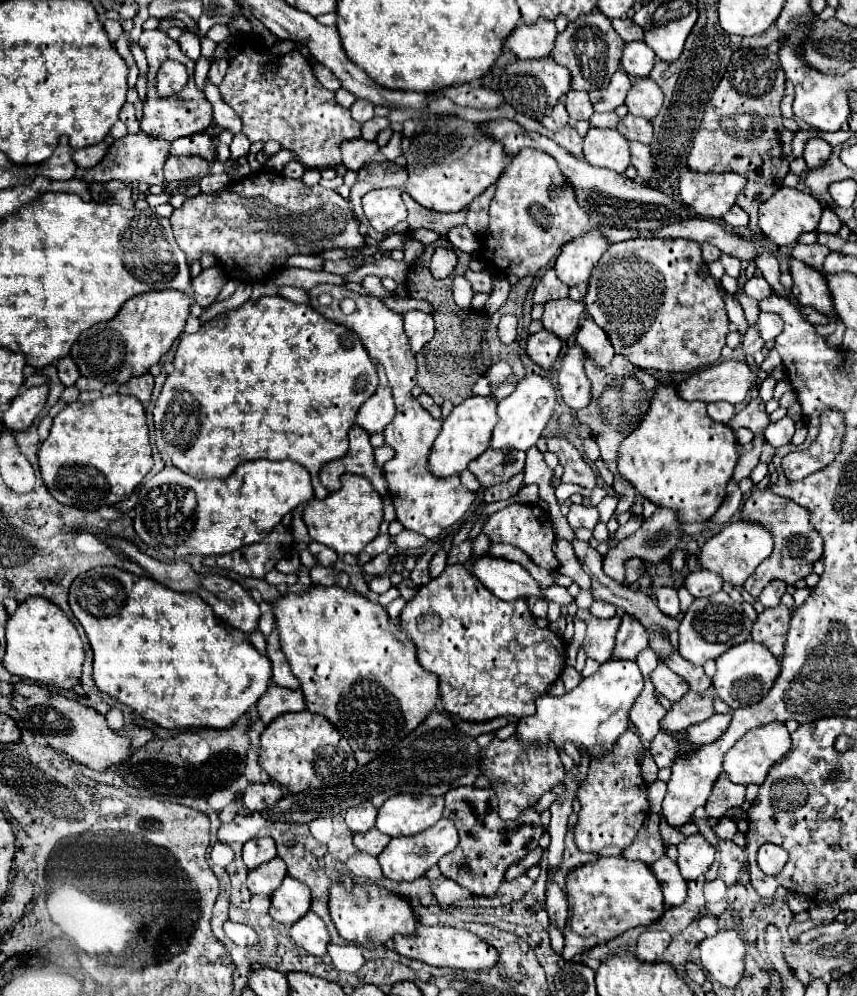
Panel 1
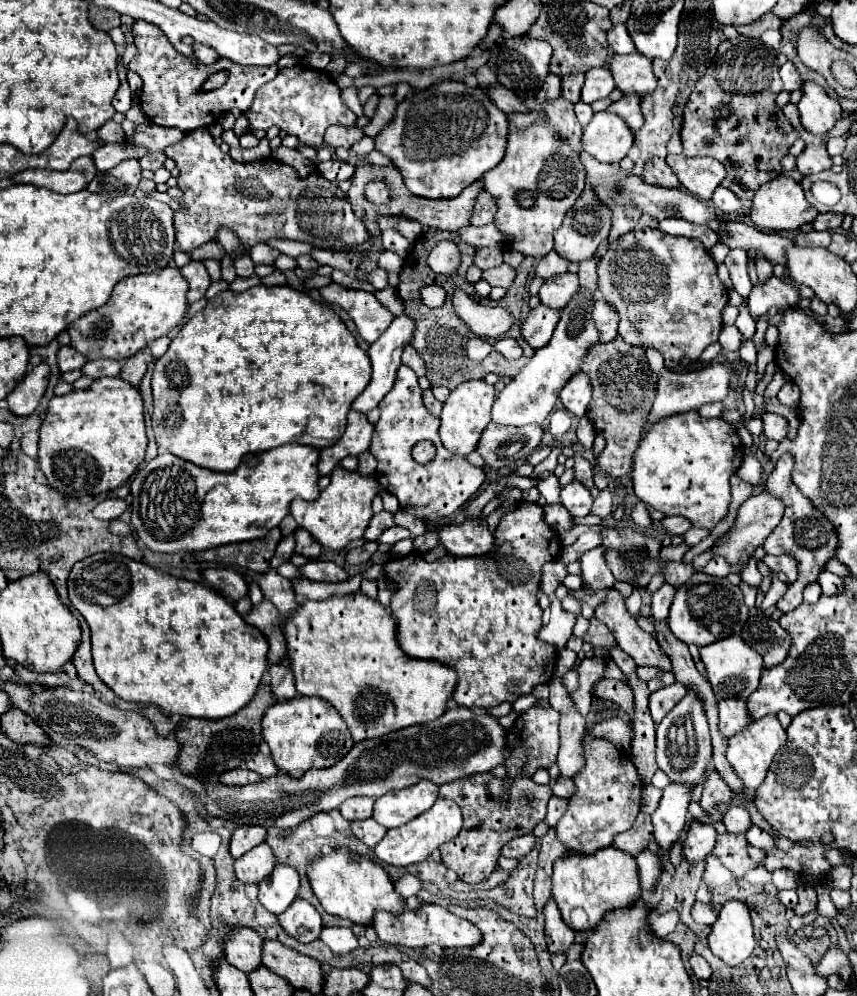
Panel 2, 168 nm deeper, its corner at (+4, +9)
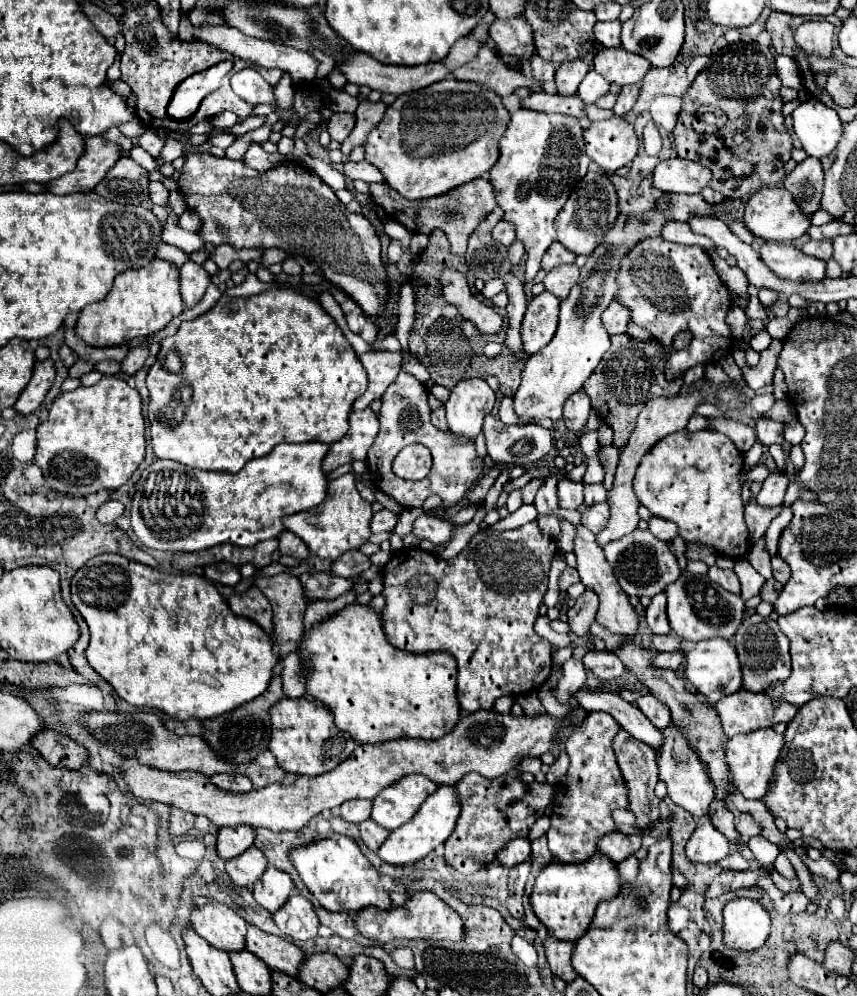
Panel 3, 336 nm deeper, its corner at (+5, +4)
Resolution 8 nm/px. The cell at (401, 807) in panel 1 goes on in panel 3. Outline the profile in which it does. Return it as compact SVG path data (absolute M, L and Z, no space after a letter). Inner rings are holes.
M408 775L396 781L392 787L386 787L372 807L372 819L388 831L394 831L408 823L420 809L420 805L436 793L438 785L424 775Z

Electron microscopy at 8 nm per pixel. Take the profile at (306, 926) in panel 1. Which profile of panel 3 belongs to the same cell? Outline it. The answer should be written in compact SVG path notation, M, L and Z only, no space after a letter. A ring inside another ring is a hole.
M292 895L284 907L274 913L274 921L286 937L300 941L314 939L320 927L312 903L302 895Z

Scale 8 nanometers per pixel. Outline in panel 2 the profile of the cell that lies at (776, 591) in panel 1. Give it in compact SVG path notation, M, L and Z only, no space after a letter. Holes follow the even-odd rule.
M765 556L763 562L771 568L773 574L783 574L789 582L797 578L797 564L793 562L791 556Z

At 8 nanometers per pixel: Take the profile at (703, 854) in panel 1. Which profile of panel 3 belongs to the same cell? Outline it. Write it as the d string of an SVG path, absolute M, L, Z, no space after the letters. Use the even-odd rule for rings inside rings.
M704 823L696 827L692 837L686 843L686 857L692 863L704 863L704 865L714 865L722 857L730 853L730 843L728 839L712 827L712 823Z

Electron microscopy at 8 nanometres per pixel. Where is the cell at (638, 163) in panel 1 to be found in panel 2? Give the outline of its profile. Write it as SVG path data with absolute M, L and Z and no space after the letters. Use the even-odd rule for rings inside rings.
M651 158L645 164L645 174L643 174L645 182L653 184L653 186L663 186L663 188L679 188L679 180L677 176L671 172L671 168L667 166L667 162L663 158Z

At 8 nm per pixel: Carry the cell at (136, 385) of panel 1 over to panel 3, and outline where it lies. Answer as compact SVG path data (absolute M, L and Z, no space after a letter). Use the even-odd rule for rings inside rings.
M146 347L130 349L130 351L128 351L128 355L126 355L126 357L124 357L124 361L122 361L122 373L124 373L124 375L128 375L128 377L132 377L138 369L142 369L142 367L144 367L146 359L148 359L148 349L146 349Z

